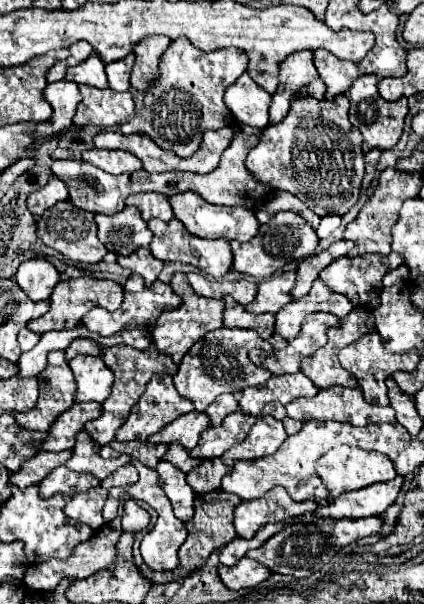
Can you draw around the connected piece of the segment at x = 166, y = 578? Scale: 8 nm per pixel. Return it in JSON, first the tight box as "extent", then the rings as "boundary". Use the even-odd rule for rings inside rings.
{"extent":[133,534,175,584],"boundary":[[[141,534],[137,536],[135,546],[133,546],[133,560],[135,560],[139,572],[141,572],[147,580],[151,580],[153,584],[165,584],[165,582],[171,582],[171,578],[175,578],[173,572],[153,572],[153,570],[143,562],[143,558],[141,558],[141,554],[139,554],[139,540],[141,540]]]}

